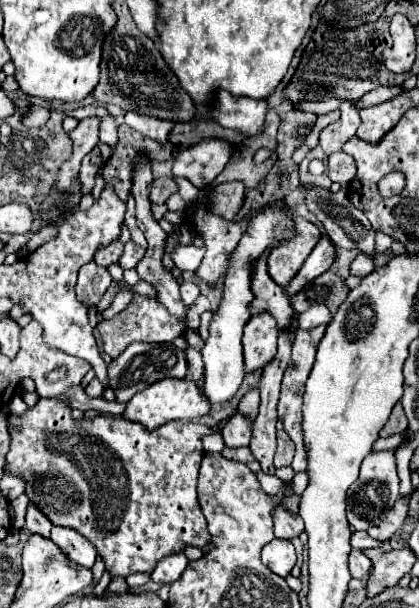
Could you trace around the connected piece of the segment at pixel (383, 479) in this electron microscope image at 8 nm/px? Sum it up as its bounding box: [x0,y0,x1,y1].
[347,450,399,530]

